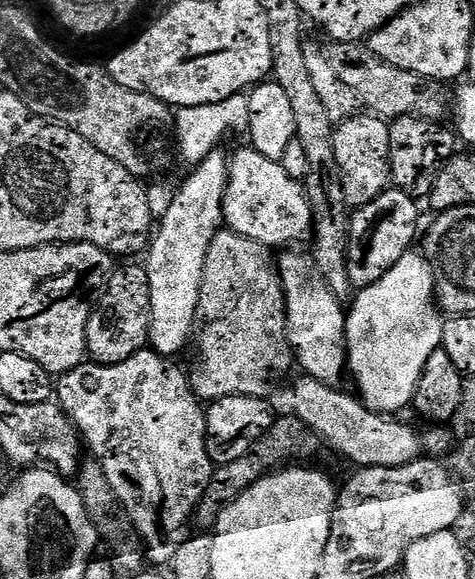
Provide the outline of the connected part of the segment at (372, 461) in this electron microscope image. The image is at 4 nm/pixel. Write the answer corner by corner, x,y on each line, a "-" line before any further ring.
302,377
292,391
293,414
323,444
331,443
344,458
351,459
355,468
399,467
419,458
419,433
417,435
412,428
397,423
394,420
397,418
371,411
361,398
351,395
345,395
338,387
329,387
315,379

